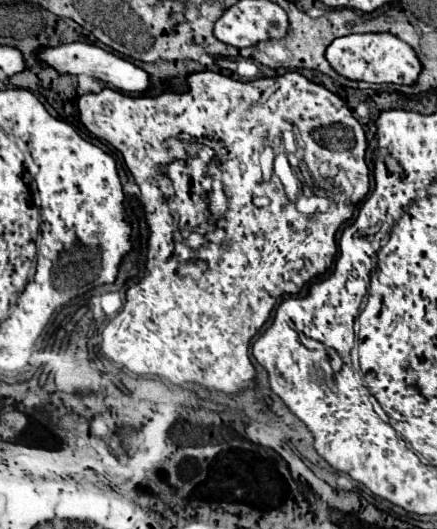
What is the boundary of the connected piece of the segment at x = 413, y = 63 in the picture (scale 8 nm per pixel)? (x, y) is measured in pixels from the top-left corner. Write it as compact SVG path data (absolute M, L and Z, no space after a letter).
M363 33L363 35L347 35L335 39L327 47L327 61L331 67L355 81L367 81L367 83L401 83L401 85L411 85L417 81L417 75L421 73L421 63L405 41L397 39L391 33Z

